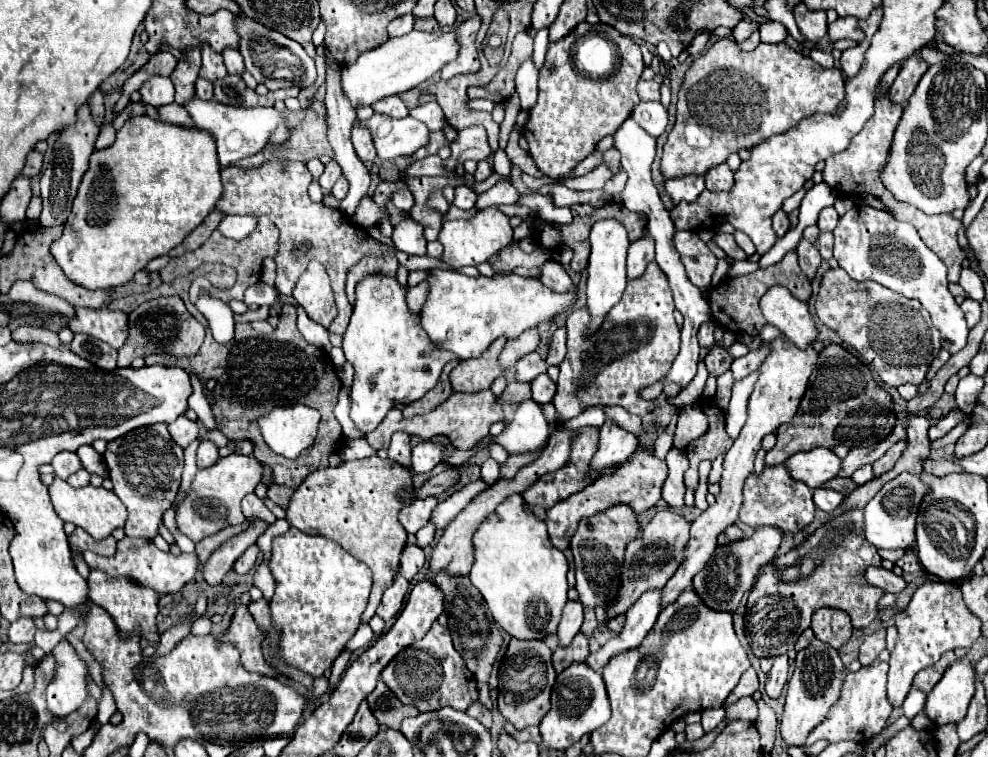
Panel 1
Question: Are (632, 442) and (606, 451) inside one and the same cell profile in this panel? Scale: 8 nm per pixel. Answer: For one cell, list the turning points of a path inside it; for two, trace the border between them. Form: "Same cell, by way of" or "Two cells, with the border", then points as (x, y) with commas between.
Same cell, by way of (619, 447)

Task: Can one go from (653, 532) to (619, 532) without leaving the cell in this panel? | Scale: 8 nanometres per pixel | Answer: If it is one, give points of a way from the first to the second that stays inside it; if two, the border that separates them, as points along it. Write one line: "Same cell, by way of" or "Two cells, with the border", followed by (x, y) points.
Two cells, with the border (606, 610), (609, 610), (619, 599), (626, 547), (628, 543), (640, 537), (643, 526)

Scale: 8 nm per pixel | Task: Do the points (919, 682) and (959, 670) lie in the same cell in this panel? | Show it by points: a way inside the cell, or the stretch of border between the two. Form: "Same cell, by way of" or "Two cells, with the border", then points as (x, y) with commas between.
Two cells, with the border (927, 694), (930, 694), (936, 683), (944, 676), (946, 669), (957, 658)

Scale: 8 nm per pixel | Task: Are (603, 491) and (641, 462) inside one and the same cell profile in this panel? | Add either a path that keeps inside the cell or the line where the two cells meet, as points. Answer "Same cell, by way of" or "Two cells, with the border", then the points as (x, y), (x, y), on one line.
Same cell, by way of (628, 479)

